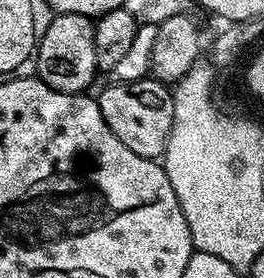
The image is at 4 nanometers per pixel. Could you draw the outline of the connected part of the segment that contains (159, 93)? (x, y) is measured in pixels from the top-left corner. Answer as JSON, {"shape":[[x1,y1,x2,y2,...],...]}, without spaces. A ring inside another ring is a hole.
{"shape":[[147,78,127,84,110,82,102,93,97,93,96,99,104,122,108,122,108,130,112,130,132,154,158,160,165,153,174,121,174,97,163,81]]}

